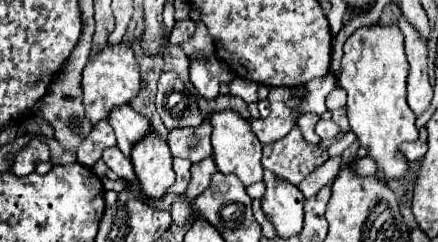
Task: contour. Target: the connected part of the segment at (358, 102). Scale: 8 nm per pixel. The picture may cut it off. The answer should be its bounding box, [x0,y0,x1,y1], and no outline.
[340,24,418,180]

